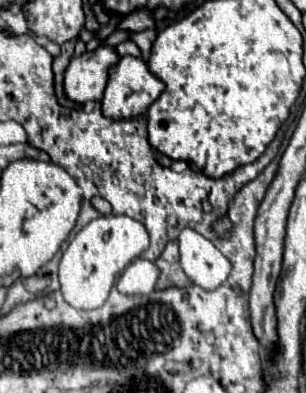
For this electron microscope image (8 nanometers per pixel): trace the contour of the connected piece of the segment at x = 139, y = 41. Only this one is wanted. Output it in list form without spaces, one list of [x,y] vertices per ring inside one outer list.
[[[147,28],[147,30],[141,30],[141,32],[135,32],[135,34],[131,34],[131,40],[141,48],[141,58],[147,62],[149,60],[149,54],[151,54],[151,46],[153,46],[153,42],[155,42],[155,38],[157,38],[157,32],[155,30],[151,30],[151,28]]]

